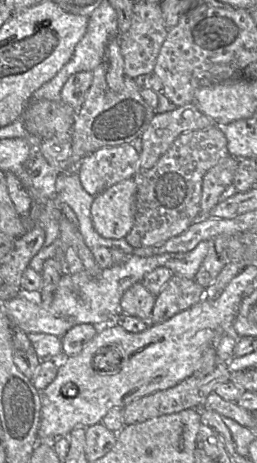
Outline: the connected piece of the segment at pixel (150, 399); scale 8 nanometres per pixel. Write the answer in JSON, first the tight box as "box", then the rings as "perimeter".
{"box":[123,358,232,425],"perimeter":[[[217,358],[216,367],[210,374],[206,376],[190,376],[171,388],[138,398],[126,405],[123,408],[124,425],[140,423],[154,417],[177,413],[186,409],[199,409],[218,385],[229,382],[231,379],[232,374],[227,366],[221,364]]]}

